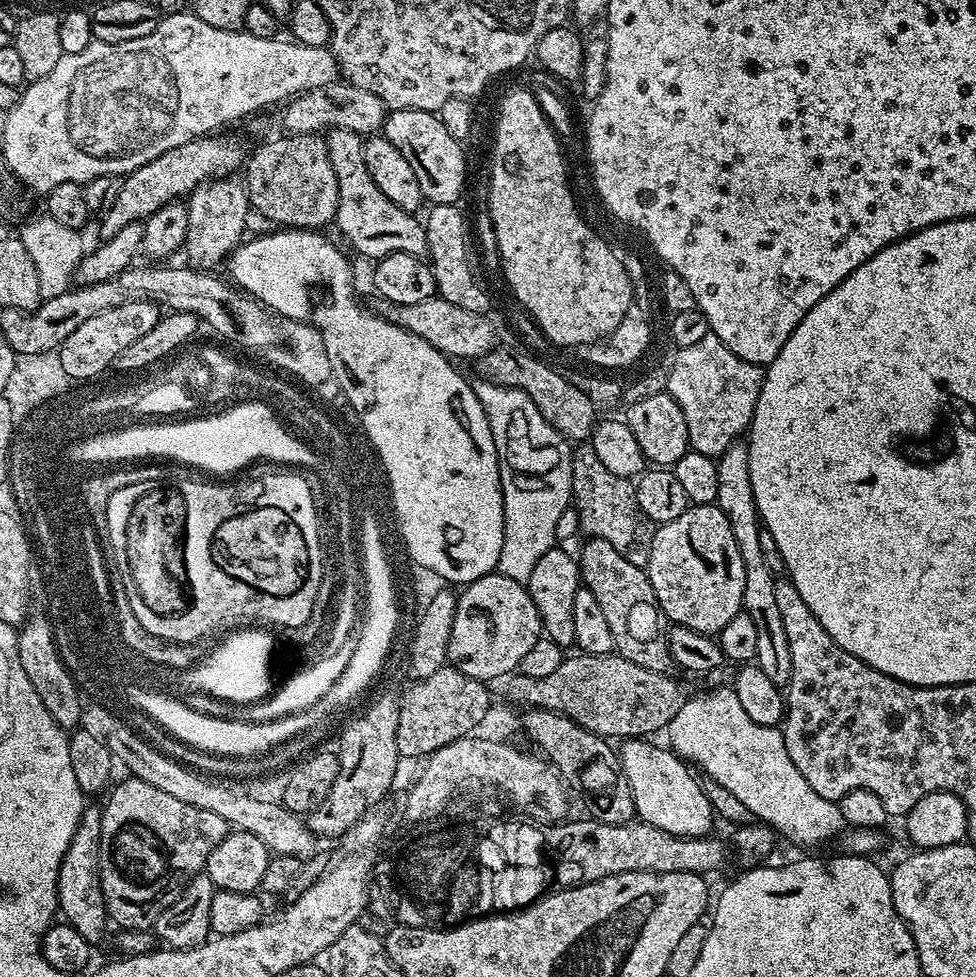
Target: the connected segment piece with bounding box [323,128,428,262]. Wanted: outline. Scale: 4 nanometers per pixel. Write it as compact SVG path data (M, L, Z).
M329 128L323 141L330 166L334 166L334 178L338 178L338 210L334 224L340 227L341 234L353 248L369 256L372 262L395 252L427 257L428 243L423 223L413 213L402 210L402 206L394 206L394 202L374 186L374 178L370 178L370 170L366 170L366 158L362 158L365 137L341 128Z

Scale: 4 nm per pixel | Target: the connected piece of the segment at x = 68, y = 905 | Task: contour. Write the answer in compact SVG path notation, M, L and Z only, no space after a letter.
M85 807L80 815L80 825L74 830L74 838L66 850L62 866L58 870L56 883L56 902L61 917L90 945L99 945L104 927L110 924L108 908L104 905L104 895L100 885L100 839L102 838L101 809Z

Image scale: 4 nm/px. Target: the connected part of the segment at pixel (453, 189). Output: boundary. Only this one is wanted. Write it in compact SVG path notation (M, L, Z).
M409 108L389 111L382 134L403 154L406 162L410 162L429 205L456 204L459 201L464 192L464 179L468 176L468 164L464 161L465 145L456 140L446 126L442 126L437 113Z

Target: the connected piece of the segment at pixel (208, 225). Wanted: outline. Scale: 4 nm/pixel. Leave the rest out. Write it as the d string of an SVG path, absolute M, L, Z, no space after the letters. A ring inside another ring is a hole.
M236 178L209 180L200 184L187 197L189 226L186 227L183 255L188 255L187 263L197 270L212 270L215 264L229 259L230 253L246 236L244 219L250 216L248 189Z

